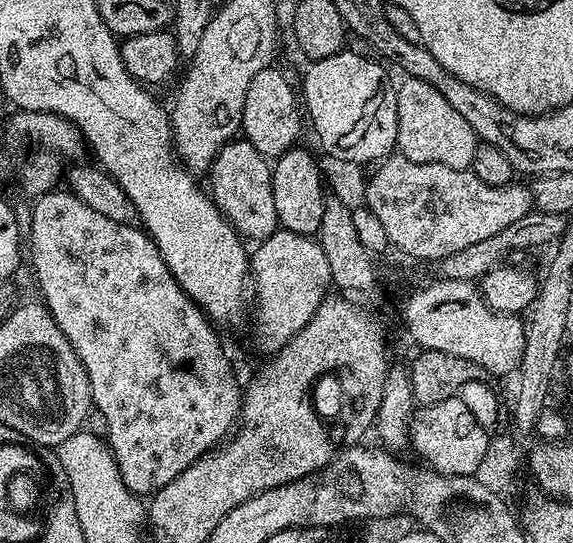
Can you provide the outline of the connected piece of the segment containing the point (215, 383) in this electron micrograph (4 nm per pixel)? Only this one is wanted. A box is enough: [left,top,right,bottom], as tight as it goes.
[28,187,243,495]

